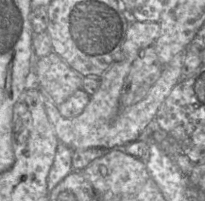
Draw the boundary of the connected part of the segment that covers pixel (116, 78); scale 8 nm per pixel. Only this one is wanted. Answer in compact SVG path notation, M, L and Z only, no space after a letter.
M130 22L125 41L121 47L121 52L116 53L115 61L100 77L98 90L91 95L89 103L77 117L64 118L60 114L58 106L54 104L48 93L44 89L39 89L46 113L53 125L59 142L65 144L72 150L85 150L92 147L111 150L117 147L123 147L138 139L152 140L152 130L150 128L154 124L159 107L170 94L173 87L180 81L185 51L175 55L171 61L164 66L161 76L151 87L143 100L131 107L121 109L120 96L125 78L130 71L133 61L137 58L142 49L153 46L159 35L159 22Z

